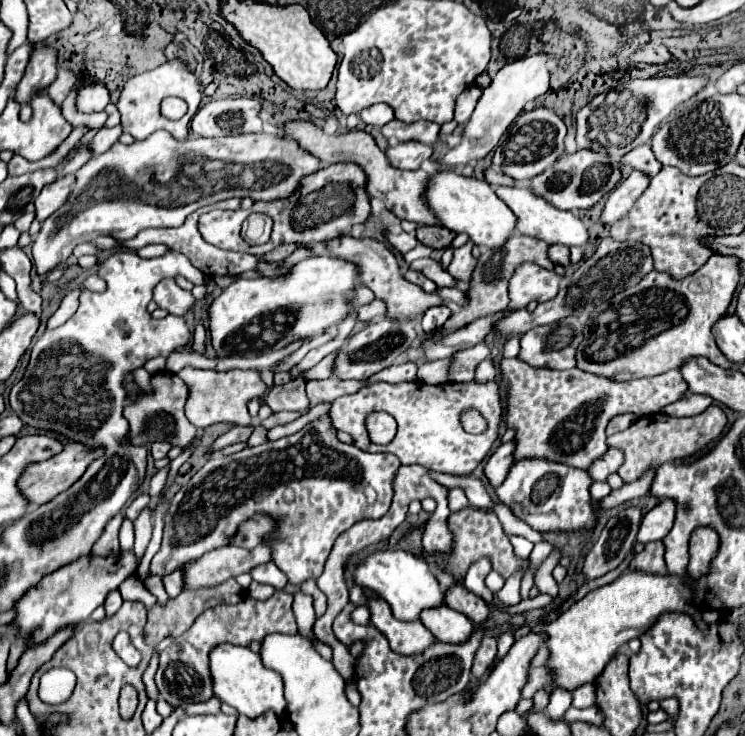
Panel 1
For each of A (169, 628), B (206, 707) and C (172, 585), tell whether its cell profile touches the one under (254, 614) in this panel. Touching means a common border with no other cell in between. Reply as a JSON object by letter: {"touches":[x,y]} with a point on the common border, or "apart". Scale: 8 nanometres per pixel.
{"A":{"touches":[206,609]},"B":{"touches":[198,701]},"C":"apart"}

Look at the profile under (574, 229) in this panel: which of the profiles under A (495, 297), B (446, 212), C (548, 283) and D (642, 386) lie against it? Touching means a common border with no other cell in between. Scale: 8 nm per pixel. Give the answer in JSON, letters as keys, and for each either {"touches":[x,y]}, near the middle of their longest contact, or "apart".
{"A":{"touches":[539,239]},"B":{"touches":[506,205]},"C":"apart","D":"apart"}

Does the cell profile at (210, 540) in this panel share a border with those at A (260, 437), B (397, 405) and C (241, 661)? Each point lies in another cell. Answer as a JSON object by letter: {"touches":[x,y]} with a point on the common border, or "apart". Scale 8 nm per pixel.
{"A":{"touches":[256,445]},"B":{"touches":[378,452]},"C":"apart"}

